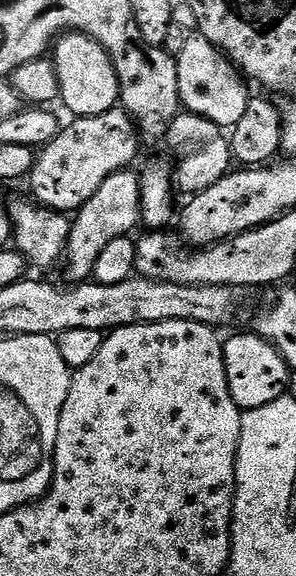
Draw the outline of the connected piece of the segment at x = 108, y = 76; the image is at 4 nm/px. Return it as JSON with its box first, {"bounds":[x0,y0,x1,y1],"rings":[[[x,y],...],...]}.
{"bounds":[52,32,122,118],"rings":[[[67,32],[55,41],[52,47],[52,61],[54,74],[58,77],[58,92],[61,105],[66,105],[71,110],[74,118],[91,118],[100,116],[104,112],[115,109],[119,105],[122,86],[118,82],[118,73],[108,56],[108,52],[96,40],[87,34]]]}

